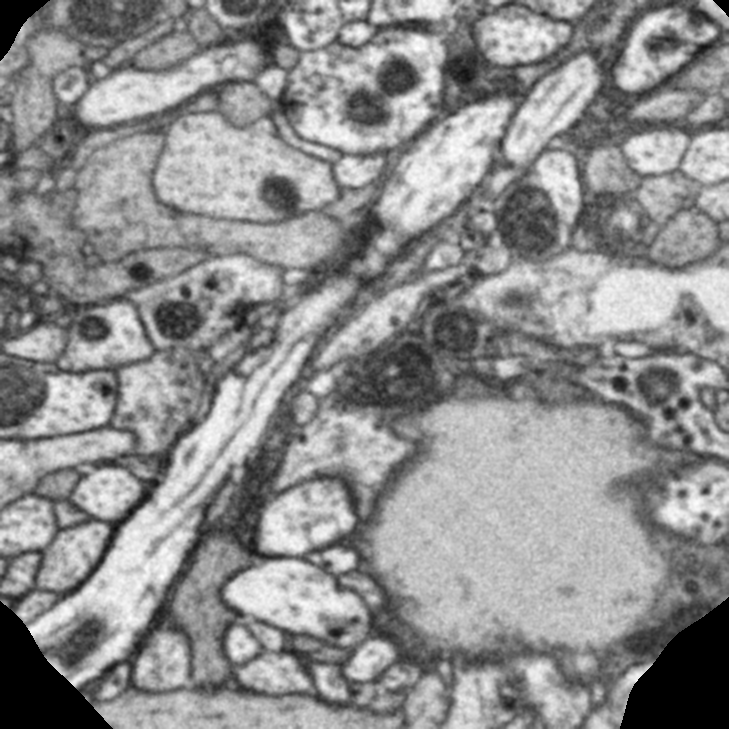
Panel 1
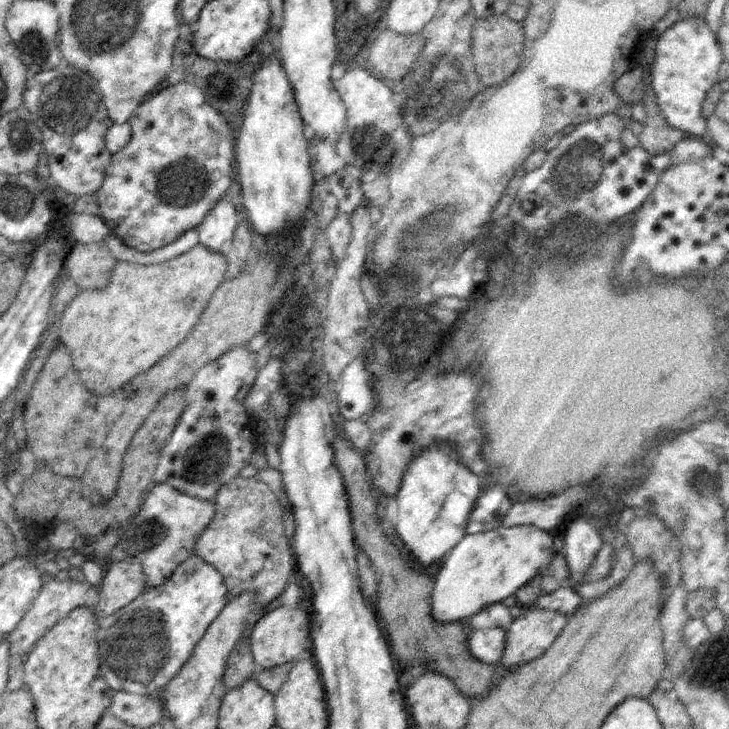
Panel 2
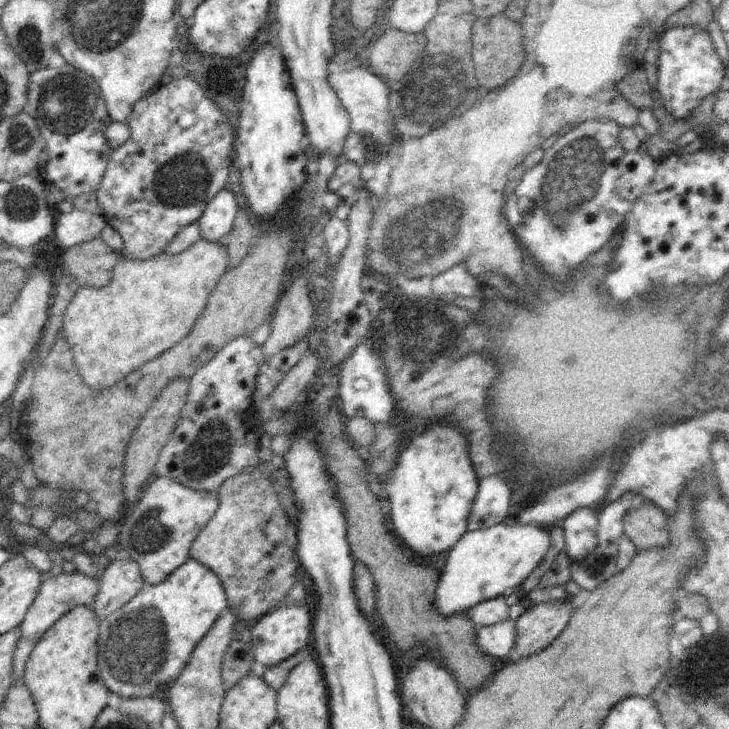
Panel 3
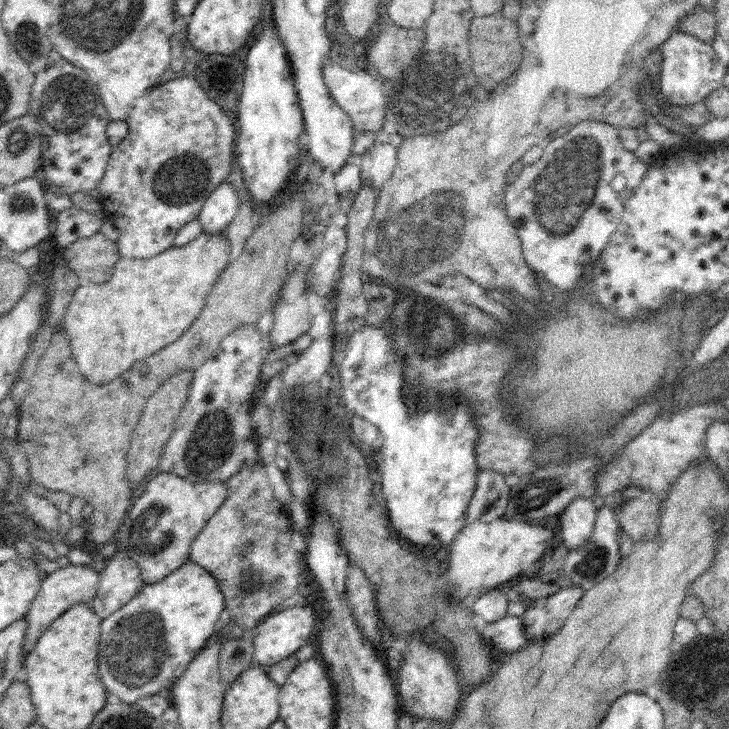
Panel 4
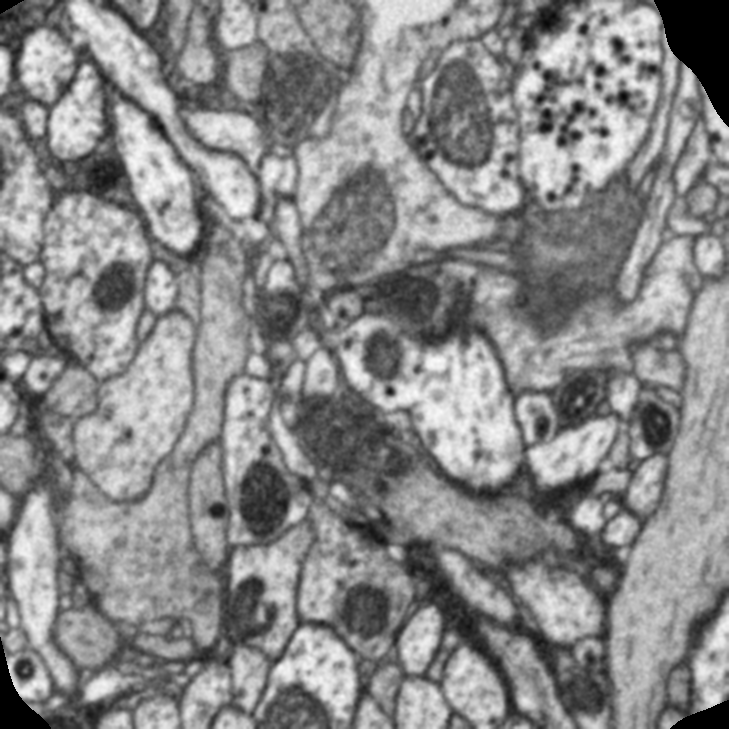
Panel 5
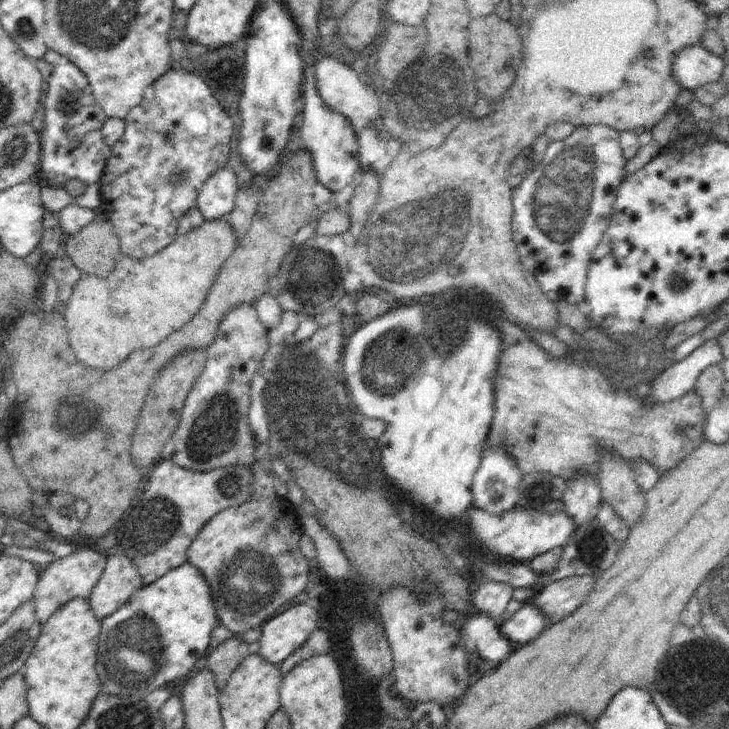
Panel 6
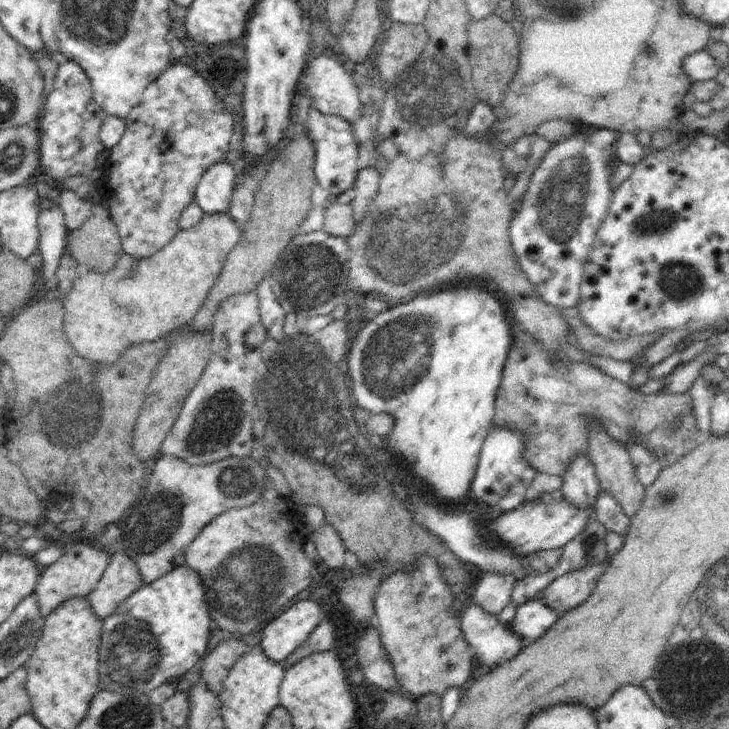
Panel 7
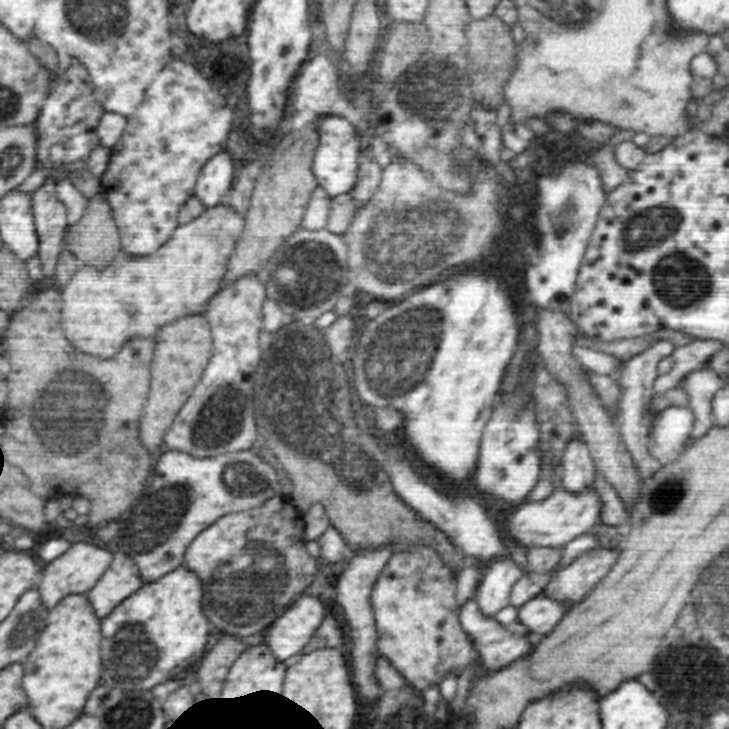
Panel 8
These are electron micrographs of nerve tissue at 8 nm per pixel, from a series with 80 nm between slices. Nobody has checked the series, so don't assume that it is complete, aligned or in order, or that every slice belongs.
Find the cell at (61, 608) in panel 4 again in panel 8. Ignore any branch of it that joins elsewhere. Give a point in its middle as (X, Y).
(76, 572)

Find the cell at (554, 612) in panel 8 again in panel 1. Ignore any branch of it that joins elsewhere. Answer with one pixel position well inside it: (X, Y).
(240, 646)

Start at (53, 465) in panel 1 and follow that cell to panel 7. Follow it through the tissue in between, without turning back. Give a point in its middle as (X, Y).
(205, 720)

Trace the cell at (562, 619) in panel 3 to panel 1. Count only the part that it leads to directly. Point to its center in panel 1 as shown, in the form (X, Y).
(280, 673)

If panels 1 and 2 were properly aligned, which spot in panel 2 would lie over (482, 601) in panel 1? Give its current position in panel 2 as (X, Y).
(617, 443)

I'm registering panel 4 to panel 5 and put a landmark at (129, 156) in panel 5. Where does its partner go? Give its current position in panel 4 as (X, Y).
(254, 70)

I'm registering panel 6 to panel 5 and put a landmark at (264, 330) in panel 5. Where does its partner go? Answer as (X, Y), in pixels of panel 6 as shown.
(292, 287)

